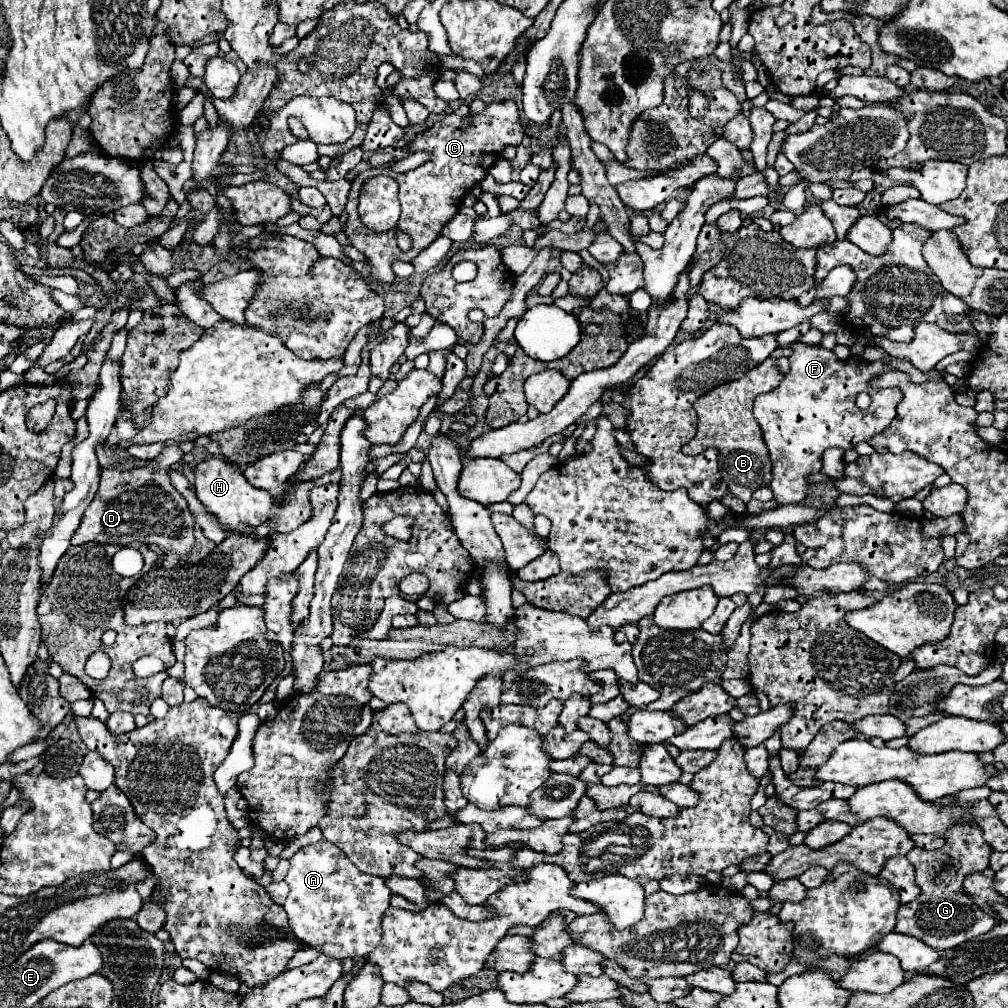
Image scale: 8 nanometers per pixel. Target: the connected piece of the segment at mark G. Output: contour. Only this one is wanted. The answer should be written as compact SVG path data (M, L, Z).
M954 824L944 838L946 844L938 850L912 848L912 852L906 856L916 868L916 884L920 886L922 894L914 902L898 908L896 922L896 932L914 936L934 950L954 948L974 936L986 934L996 926L996 920L990 914L984 914L974 900L962 892L962 880L968 874L988 868L992 848L982 842L982 830L978 826Z

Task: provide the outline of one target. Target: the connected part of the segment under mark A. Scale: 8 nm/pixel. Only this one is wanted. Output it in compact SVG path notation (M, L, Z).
M332 842L300 848L290 860L284 882L290 886L284 910L290 930L298 940L336 960L368 956L382 938L380 920L390 906L384 878L362 874Z

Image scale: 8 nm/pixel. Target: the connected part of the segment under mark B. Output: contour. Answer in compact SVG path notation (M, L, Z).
M768 358L760 366L748 370L742 378L718 386L694 402L694 410L698 414L698 432L682 448L682 452L698 454L706 448L716 448L720 452L720 470L724 482L728 484L730 492L744 504L752 500L754 490L770 486L772 480L772 462L762 440L762 430L752 416L752 402L758 394L774 390L782 378L784 374L778 370L778 360Z

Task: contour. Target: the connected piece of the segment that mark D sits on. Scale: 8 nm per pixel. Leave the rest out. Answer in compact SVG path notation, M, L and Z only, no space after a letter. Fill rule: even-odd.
M160 458L152 460L144 468L136 468L136 470L128 470L128 472L118 470L116 478L114 478L114 470L112 470L112 478L110 478L110 470L102 470L100 488L98 488L94 500L90 502L90 506L86 508L80 528L72 536L72 546L80 546L86 542L116 544L116 546L126 546L130 542L142 542L142 544L158 544L166 554L188 556L194 546L194 530L192 530L194 520L192 520L186 500L180 496L180 492L176 492L176 488L172 484L166 484L168 480L170 480L168 470L164 470L164 460L160 460ZM142 470L144 470L146 480L158 482L158 484L142 484Z

